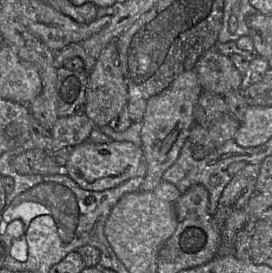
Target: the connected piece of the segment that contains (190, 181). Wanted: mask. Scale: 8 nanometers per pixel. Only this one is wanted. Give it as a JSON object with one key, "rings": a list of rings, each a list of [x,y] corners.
{"rings":[[[187,139],[179,152],[176,161],[164,172],[162,176],[162,180],[175,185],[181,193],[186,192],[192,185],[203,185],[209,193],[209,213],[213,216],[217,210],[218,201],[222,192],[232,178],[232,176],[230,176],[227,172],[228,166],[231,164],[228,157],[231,155],[248,153],[250,149],[254,149],[256,147],[241,147],[236,143],[235,139],[230,139],[219,148],[223,148],[223,152],[220,150],[218,153],[214,152],[212,155],[203,159],[195,159],[192,154],[191,142]]]}

